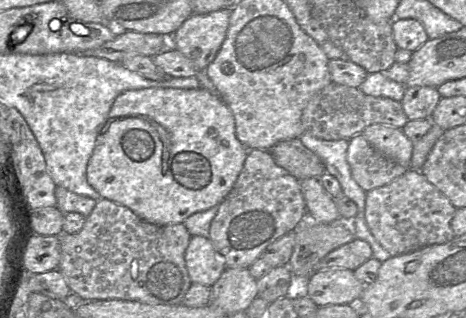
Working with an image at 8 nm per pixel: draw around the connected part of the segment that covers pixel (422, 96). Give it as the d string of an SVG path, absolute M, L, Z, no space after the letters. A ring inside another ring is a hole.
M406 87L401 101L404 113L409 120L430 119L441 96L436 87Z

